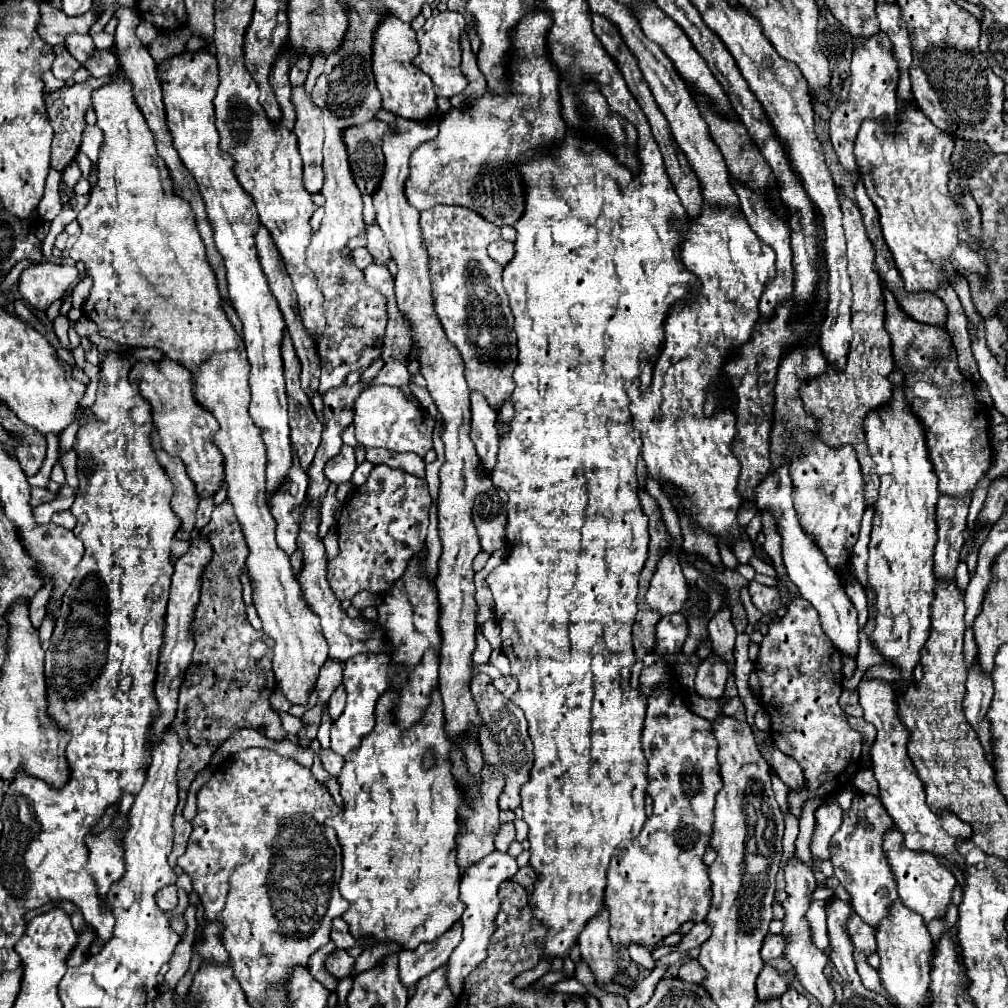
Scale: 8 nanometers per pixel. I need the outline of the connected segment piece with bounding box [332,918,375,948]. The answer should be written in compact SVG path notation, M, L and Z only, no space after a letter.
M336 918L336 920L334 920L334 926L332 926L332 942L336 944L336 948L350 948L350 946L366 945L364 943L375 944L375 942L368 940L368 938L354 940L354 938L348 934L348 924L346 924L342 918Z

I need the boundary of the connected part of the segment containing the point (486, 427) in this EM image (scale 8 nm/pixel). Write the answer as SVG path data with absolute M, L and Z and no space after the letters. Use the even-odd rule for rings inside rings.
M472 392L470 394L470 410L472 410L472 430L470 438L476 444L478 456L484 462L488 470L494 468L496 464L496 454L498 454L498 432L496 432L496 412L488 406L488 402Z

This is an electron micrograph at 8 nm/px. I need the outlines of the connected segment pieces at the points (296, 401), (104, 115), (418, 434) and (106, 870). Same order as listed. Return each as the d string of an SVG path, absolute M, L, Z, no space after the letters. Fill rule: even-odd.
M288 332L282 340L282 360L290 408L290 440L300 458L300 466L307 472L320 444L322 422L316 418L306 392L300 388L300 360L294 352Z
M118 68L116 72L110 74L112 82L104 84L102 88L96 88L92 92L92 104L94 104L94 112L96 112L96 124L98 128L104 132L104 142L100 146L100 160L98 160L98 184L96 188L92 190L90 194L90 202L86 204L84 210L78 212L78 222L82 226L82 232L78 236L78 240L74 242L74 246L70 248L68 256L72 260L80 260L86 264L88 268L88 274L94 278L94 286L92 286L92 292L88 296L88 300L84 302L82 306L82 312L86 318L94 320L98 324L98 332L104 336L104 338L110 338L114 340L116 344L120 346L132 346L132 348L140 348L140 346L154 346L158 350L162 350L170 360L182 364L184 368L188 368L194 376L194 398L200 406L204 406L220 424L218 432L214 434L212 442L216 442L218 450L222 452L224 456L224 474L226 474L226 492L228 492L228 502L234 506L234 514L236 514L236 520L242 528L242 534L244 534L244 540L248 544L248 558L246 558L246 568L248 568L248 576L250 576L250 584L252 584L252 600L254 600L254 606L256 606L256 612L262 620L262 630L266 636L270 636L274 640L274 658L272 658L272 664L274 664L274 674L276 674L276 680L278 680L278 686L280 690L284 692L284 696L288 698L290 704L302 704L306 706L308 704L308 698L310 694L314 692L314 686L316 686L316 680L318 680L318 672L322 668L322 664L326 662L328 658L328 644L326 644L326 638L322 634L322 628L320 628L320 618L310 610L310 606L304 602L304 594L302 594L302 588L298 584L298 576L294 574L292 566L290 566L290 558L288 554L276 544L276 536L274 536L274 530L276 530L276 520L272 518L270 510L268 510L268 504L266 504L266 446L260 438L260 428L254 424L254 420L250 418L248 414L248 404L250 404L250 386L248 386L248 374L250 374L250 362L246 358L246 348L244 348L244 342L242 338L236 334L234 326L228 322L226 314L224 314L224 308L222 308L222 298L218 294L218 286L216 286L216 278L212 274L212 268L210 264L206 262L206 252L204 252L204 242L196 230L196 222L194 222L194 212L190 208L190 204L182 198L176 198L172 194L172 182L168 182L168 168L164 166L164 160L158 156L156 152L156 144L154 144L154 138L152 138L152 130L148 128L136 100L134 100L134 94L132 94L132 82L126 78L126 74L122 72L122 68Z
M370 386L354 404L356 440L364 448L386 448L390 452L414 452L420 458L432 448L432 434L436 418L428 416L416 400L408 400L400 388Z
M124 794L112 826L108 830L104 830L102 834L86 836L86 846L88 846L86 870L94 878L98 896L106 910L110 910L110 906L106 904L106 896L108 896L112 884L118 882L122 878L122 874L126 872L124 834L128 830L128 810L130 810L134 798L136 798L134 794Z

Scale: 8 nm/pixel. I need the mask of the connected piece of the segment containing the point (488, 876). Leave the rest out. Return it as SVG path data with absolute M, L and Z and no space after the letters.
M492 852L486 858L482 858L480 862L468 866L462 872L462 880L460 880L460 902L466 904L466 910L462 914L462 924L464 924L464 940L460 942L460 946L452 952L450 960L448 960L448 972L446 972L446 982L448 988L452 990L452 994L458 998L462 994L462 986L466 976L480 964L486 960L486 948L490 942L490 936L496 930L496 914L500 910L500 900L498 900L498 886L504 880L510 880L514 874L518 872L518 864L516 858L512 858L506 852Z

